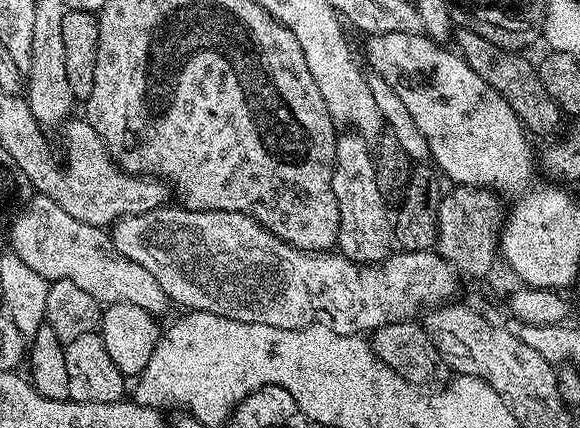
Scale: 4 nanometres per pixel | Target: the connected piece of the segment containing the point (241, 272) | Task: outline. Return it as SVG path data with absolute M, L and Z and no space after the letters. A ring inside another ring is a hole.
M161 206L137 216L123 216L122 219L116 221L110 235L113 244L116 245L116 251L121 252L130 262L138 262L138 266L150 270L150 274L154 274L154 278L158 278L158 286L162 286L162 290L168 295L169 301L173 305L181 304L184 310L209 312L210 314L225 316L231 320L241 320L242 322L250 322L251 324L265 324L266 326L282 329L308 328L311 324L327 324L328 327L338 334L355 336L357 334L371 333L377 328L393 324L396 320L407 320L415 317L417 315L415 312L423 304L428 304L427 306L439 306L451 301L455 297L452 295L456 292L456 277L458 277L458 272L453 267L453 264L444 259L436 250L426 252L406 252L400 250L395 254L389 255L388 259L380 261L379 264L365 264L361 266L355 264L352 260L347 260L346 257L340 255L339 251L336 250L301 252L300 249L290 246L282 238L275 236L270 230L263 228L254 217L247 216L244 212L219 212L218 210L195 212L183 206L177 206L177 208L168 207Z

